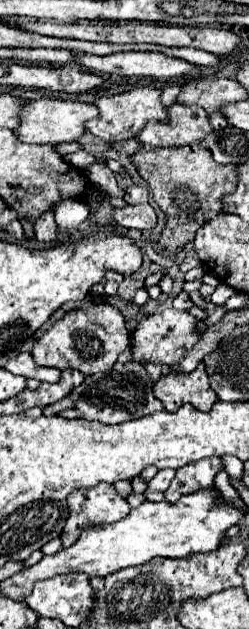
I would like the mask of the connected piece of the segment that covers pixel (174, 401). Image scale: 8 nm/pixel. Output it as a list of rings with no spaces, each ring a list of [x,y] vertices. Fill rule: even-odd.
[[[202,363],[192,373],[162,375],[154,383],[154,395],[164,403],[166,411],[176,411],[184,403],[190,403],[200,411],[208,411],[218,401],[216,393],[210,389]]]

